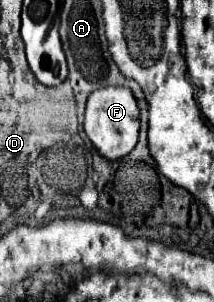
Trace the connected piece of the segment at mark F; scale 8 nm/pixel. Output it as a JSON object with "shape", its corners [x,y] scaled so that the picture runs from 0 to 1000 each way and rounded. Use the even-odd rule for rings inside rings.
{"shape":[[[509,285],[491,298],[444,298],[416,318],[397,364],[397,444],[481,523],[556,530],[593,517],[640,483],[650,450],[650,351],[621,305],[584,285]]]}

